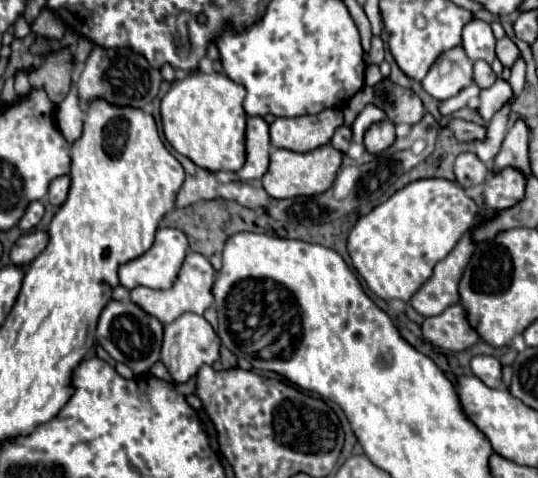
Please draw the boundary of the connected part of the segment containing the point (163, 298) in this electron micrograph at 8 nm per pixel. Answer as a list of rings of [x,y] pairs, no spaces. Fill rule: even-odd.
[[[187,253],[185,261],[183,261],[183,267],[179,271],[179,277],[173,283],[173,287],[169,287],[165,291],[135,287],[131,291],[131,301],[137,303],[139,307],[143,307],[149,315],[157,317],[163,325],[167,325],[167,323],[175,321],[179,315],[187,313],[187,311],[203,315],[203,311],[213,303],[213,279],[215,279],[215,269],[209,263],[209,259],[199,255],[199,253]]]

